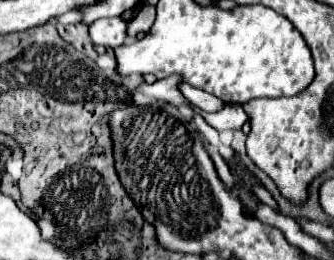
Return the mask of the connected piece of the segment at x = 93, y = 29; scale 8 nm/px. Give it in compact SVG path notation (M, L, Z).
M121 17L111 19L97 19L89 25L89 37L95 45L103 47L119 47L127 41L127 23Z

